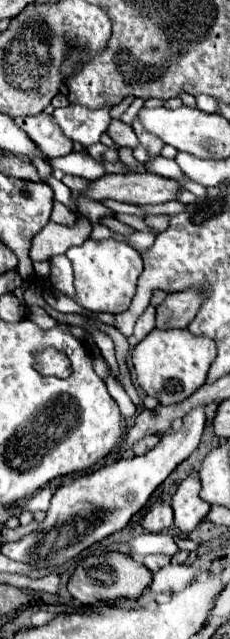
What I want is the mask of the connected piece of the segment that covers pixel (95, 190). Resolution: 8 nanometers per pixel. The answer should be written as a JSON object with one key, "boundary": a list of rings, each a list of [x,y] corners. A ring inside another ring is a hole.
{"boundary":[[[123,173],[123,175],[103,175],[97,181],[89,183],[89,189],[85,193],[73,193],[85,195],[95,201],[101,199],[115,199],[123,203],[165,203],[177,197],[179,191],[183,191],[183,183],[177,179],[167,179],[155,173]]]}

